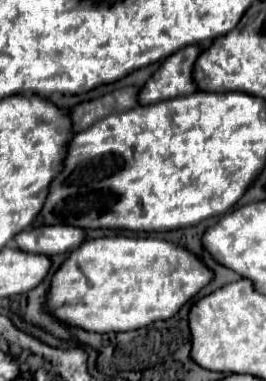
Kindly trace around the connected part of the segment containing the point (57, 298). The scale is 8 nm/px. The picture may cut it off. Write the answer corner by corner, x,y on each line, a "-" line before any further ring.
108,235
82,243
52,277
48,311
96,333
118,333
174,317
184,303
214,281
214,271
178,243
154,237

